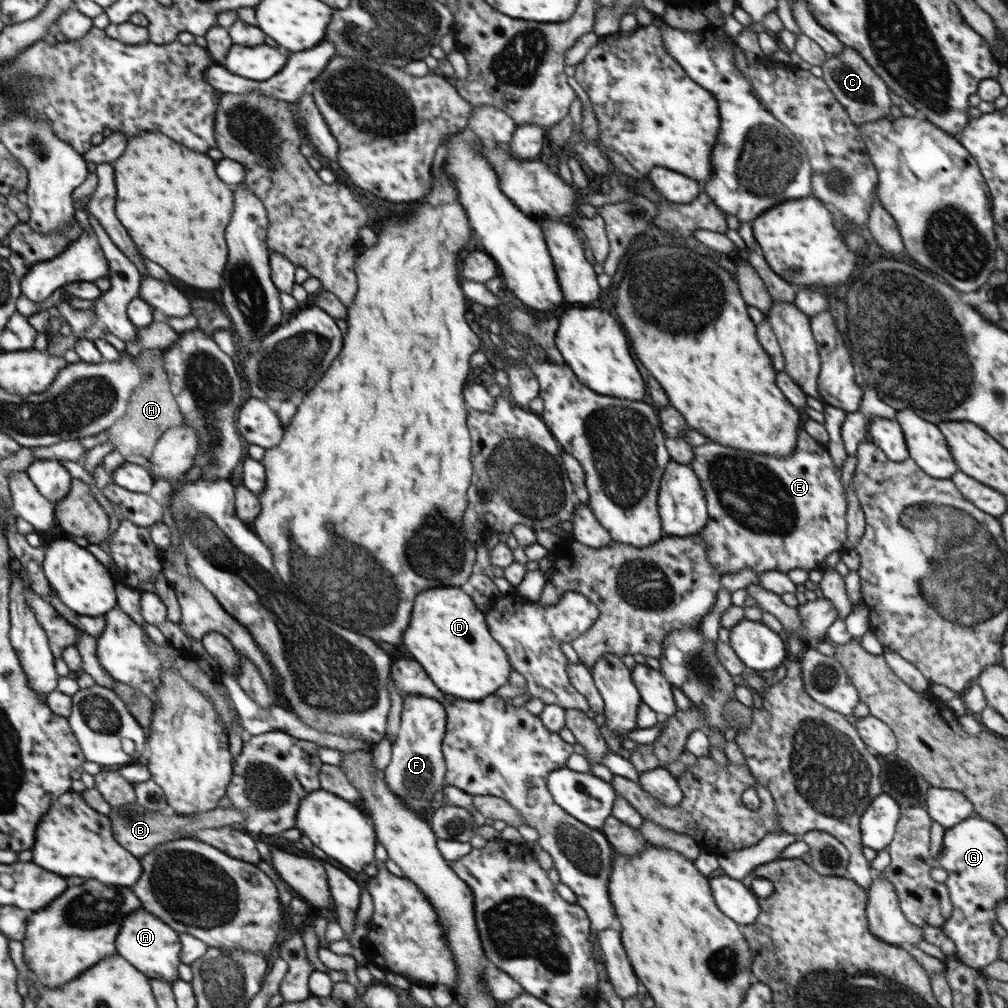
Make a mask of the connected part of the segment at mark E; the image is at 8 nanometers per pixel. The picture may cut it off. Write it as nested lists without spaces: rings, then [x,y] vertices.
[[[800,428],[797,436],[797,445],[794,452],[790,456],[786,456],[784,460],[778,460],[778,458],[770,458],[770,456],[758,456],[758,454],[750,454],[750,452],[742,452],[742,450],[734,450],[734,448],[728,448],[728,446],[720,446],[720,444],[703,444],[693,447],[695,457],[693,458],[692,470],[698,474],[698,478],[704,494],[707,500],[707,511],[709,514],[709,521],[705,524],[705,527],[699,532],[699,536],[705,542],[707,548],[707,558],[709,563],[722,575],[734,574],[740,572],[746,568],[753,568],[753,571],[759,575],[767,570],[777,570],[778,572],[790,572],[795,568],[803,568],[804,570],[812,570],[816,568],[822,568],[823,564],[832,554],[842,550],[846,547],[847,542],[847,498],[840,483],[841,471],[834,467],[834,461],[830,457],[830,453],[817,440],[814,440],[803,428]]]

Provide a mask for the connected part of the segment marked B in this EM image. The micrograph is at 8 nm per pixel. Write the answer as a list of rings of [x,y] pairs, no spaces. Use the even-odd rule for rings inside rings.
[[[138,802],[128,805],[128,808],[112,808],[109,812],[109,818],[112,820],[113,833],[116,835],[117,841],[139,860],[151,850],[156,849],[158,845],[186,838],[201,828],[218,828],[236,824],[236,822],[242,824],[245,821],[245,816],[241,810],[230,807],[218,807],[216,810],[193,814],[193,816],[176,813],[167,815],[160,811],[148,810],[140,806]]]

